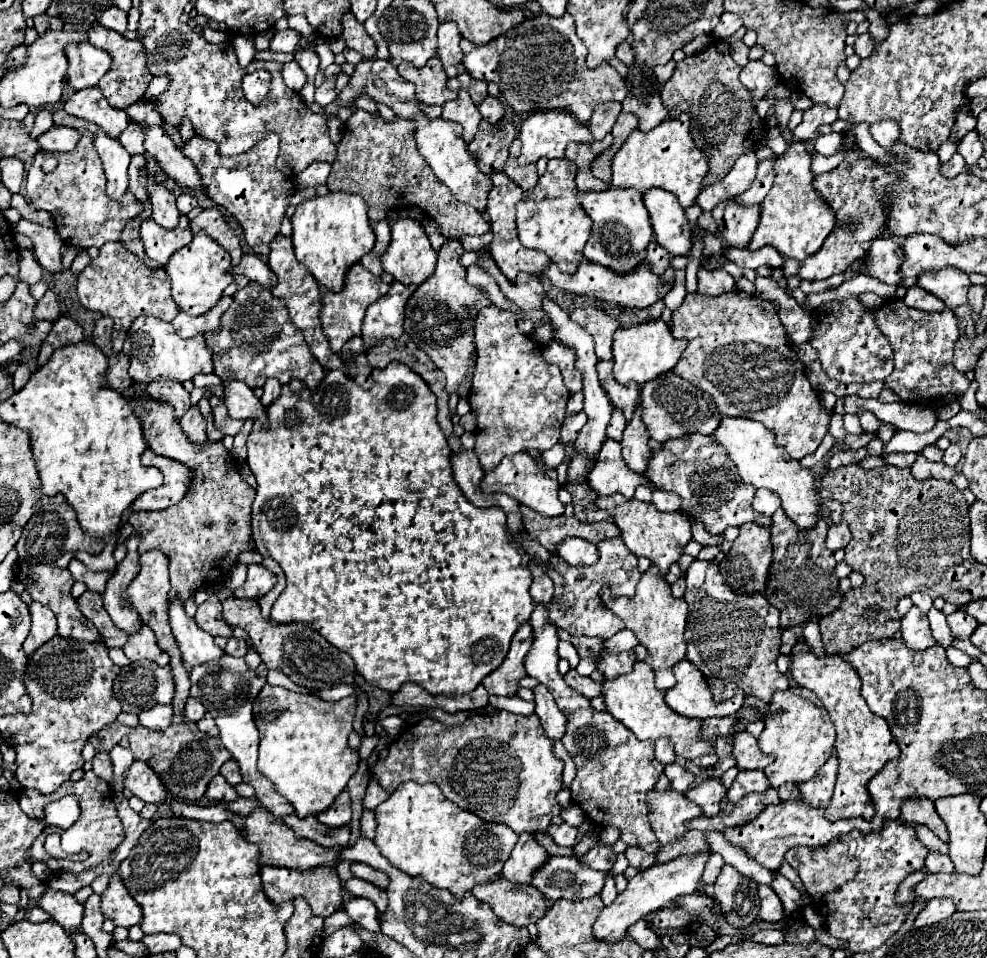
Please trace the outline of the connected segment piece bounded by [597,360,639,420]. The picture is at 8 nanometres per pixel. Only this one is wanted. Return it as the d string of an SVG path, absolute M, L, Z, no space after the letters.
M613 360L607 362L599 362L597 364L597 372L599 372L599 382L601 388L605 390L605 394L609 396L611 404L619 410L623 410L625 418L631 420L635 414L635 406L639 402L639 386L635 382L629 382L627 386L619 384L611 374L613 374Z

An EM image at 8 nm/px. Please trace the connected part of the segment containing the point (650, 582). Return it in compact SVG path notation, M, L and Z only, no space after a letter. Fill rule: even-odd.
M651 564L651 568L641 576L641 582L637 584L637 592L633 600L613 600L609 596L609 588L601 592L605 596L605 602L609 604L609 610L615 612L625 626L637 636L637 640L649 650L651 654L651 668L657 676L657 688L669 690L675 686L673 666L685 658L685 620L687 620L687 602L683 598L673 598L671 586L665 582L665 578L659 574L657 566Z

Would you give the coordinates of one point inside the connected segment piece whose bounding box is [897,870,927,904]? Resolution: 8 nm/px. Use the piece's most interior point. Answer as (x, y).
(905, 894)

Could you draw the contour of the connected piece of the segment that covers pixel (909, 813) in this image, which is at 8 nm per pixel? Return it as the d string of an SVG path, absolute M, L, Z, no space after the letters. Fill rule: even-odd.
M905 800L905 804L901 806L901 820L909 822L909 824L925 824L943 842L949 842L947 828L945 828L943 820L939 818L935 804L931 800Z

